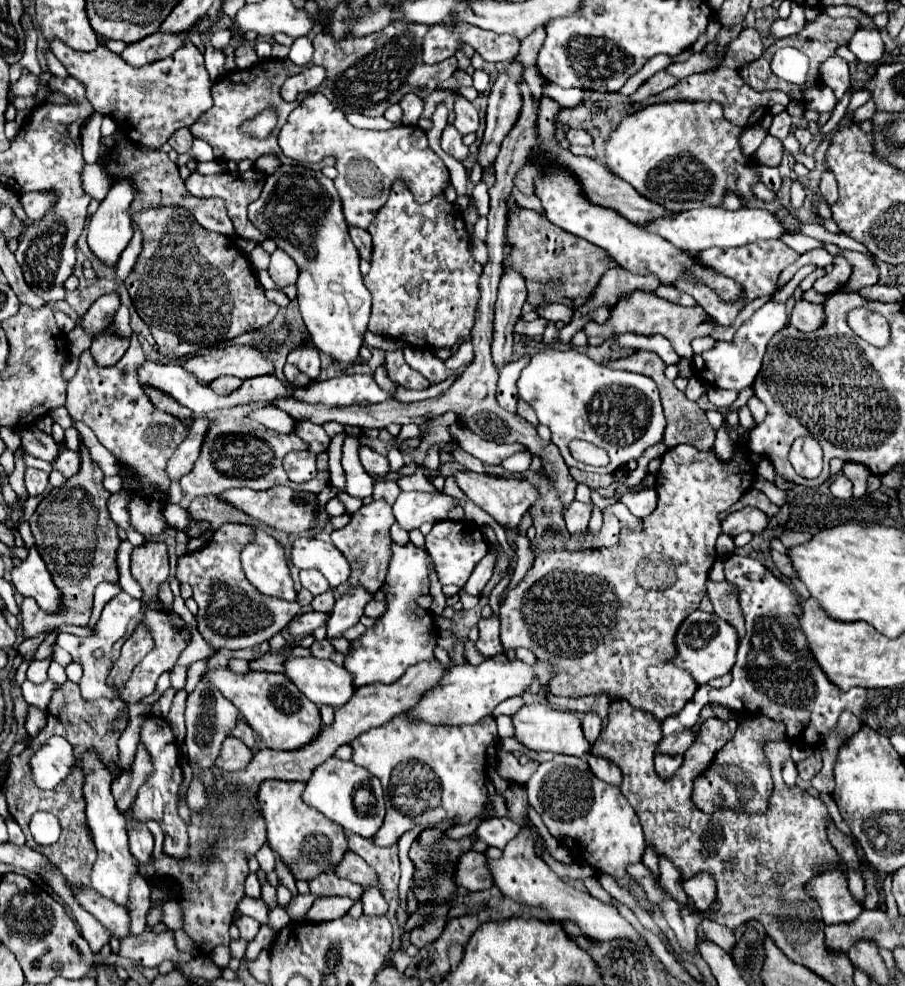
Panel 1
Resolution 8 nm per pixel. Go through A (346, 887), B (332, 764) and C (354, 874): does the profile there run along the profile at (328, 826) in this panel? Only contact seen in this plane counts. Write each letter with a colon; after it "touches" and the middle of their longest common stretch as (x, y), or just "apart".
A: touches (320, 874)
B: touches (319, 810)
C: touches (341, 860)

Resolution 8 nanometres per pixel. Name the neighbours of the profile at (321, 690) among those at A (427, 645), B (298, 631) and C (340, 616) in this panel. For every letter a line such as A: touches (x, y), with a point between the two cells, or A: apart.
A: touches (350, 674)
B: apart
C: apart

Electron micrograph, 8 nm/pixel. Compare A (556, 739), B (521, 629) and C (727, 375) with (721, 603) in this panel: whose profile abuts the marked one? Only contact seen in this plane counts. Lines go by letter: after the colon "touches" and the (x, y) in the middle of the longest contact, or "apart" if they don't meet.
A: apart
B: touches (705, 586)
C: apart

